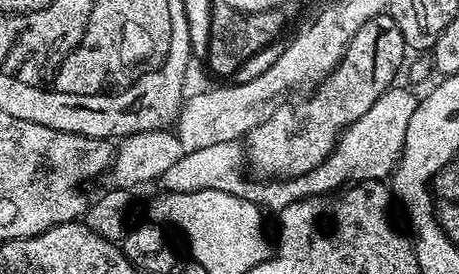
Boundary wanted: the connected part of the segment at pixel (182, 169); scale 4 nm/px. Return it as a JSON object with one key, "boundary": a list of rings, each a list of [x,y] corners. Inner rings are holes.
{"boundary":[[[400,85],[390,87],[381,94],[379,101],[375,101],[375,105],[371,105],[371,109],[367,109],[367,113],[363,113],[363,117],[342,131],[333,152],[318,167],[296,175],[294,179],[249,179],[246,148],[240,142],[220,143],[207,145],[207,149],[195,149],[195,153],[179,157],[179,161],[175,161],[171,169],[165,171],[164,190],[175,193],[191,193],[199,189],[225,190],[236,197],[246,198],[266,212],[279,213],[300,199],[329,197],[354,183],[362,183],[364,179],[384,180],[392,176],[401,151],[405,148],[407,125],[418,102],[418,96],[413,96],[407,88]]]}

